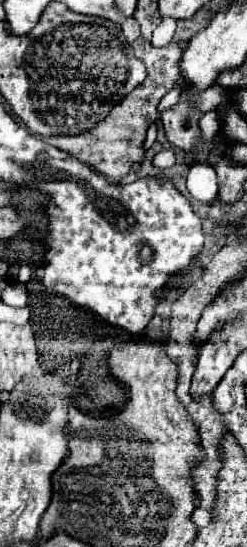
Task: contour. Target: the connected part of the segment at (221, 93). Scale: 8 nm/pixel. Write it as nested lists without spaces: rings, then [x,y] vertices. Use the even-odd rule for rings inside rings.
[[[217,84],[201,94],[183,96],[175,106],[161,112],[167,140],[181,150],[191,150],[199,138],[199,118],[211,108],[217,108],[221,98],[227,98],[227,90]]]

